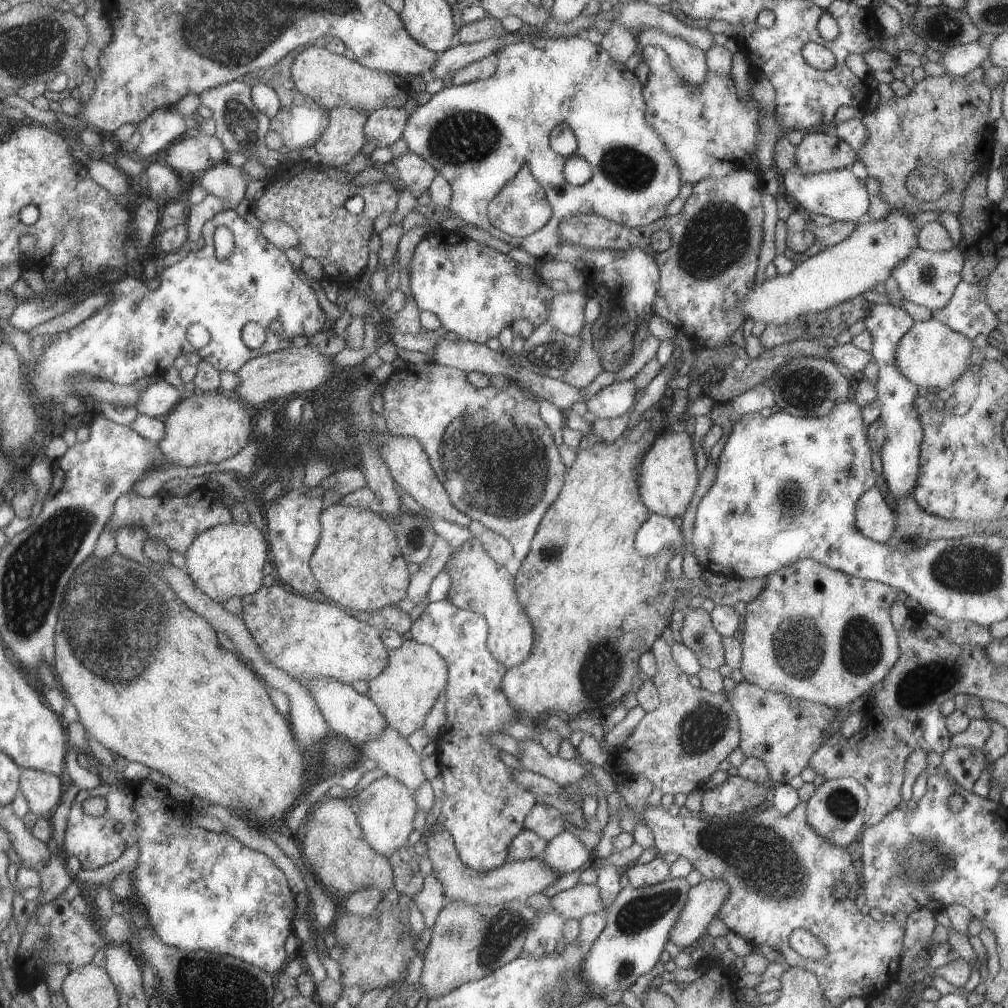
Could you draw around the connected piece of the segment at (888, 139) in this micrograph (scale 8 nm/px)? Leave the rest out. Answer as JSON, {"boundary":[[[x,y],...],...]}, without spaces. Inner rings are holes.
{"boundary":[[[980,67],[960,77],[947,73],[938,76],[927,75],[922,80],[916,81],[905,97],[893,96],[881,100],[872,109],[866,107],[863,109],[860,121],[865,127],[866,139],[856,150],[856,156],[865,166],[868,176],[879,183],[878,195],[887,202],[889,211],[909,216],[925,210],[935,210],[936,213],[950,212],[956,216],[956,212],[960,211],[965,185],[975,171],[988,165],[994,143],[993,124],[987,115],[990,88],[983,84],[982,76],[983,70]],[[916,166],[933,166],[947,177],[949,183],[947,191],[937,200],[932,202],[917,200],[905,190],[905,177]]]}

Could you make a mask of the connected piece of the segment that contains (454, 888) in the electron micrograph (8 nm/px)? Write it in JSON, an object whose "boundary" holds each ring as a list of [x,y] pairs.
{"boundary":[[[434,822],[428,829],[428,833],[423,834],[423,836],[423,844],[426,846],[427,857],[432,864],[433,876],[438,880],[439,884],[442,884],[442,895],[445,897],[446,901],[459,901],[468,905],[485,903],[489,906],[498,905],[513,899],[522,901],[535,892],[542,892],[546,886],[553,884],[553,881],[559,876],[555,870],[552,871],[548,866],[545,866],[540,859],[527,859],[524,861],[507,860],[507,862],[499,865],[493,870],[480,873],[466,867],[459,860],[453,839],[446,828],[443,828],[441,825]]]}

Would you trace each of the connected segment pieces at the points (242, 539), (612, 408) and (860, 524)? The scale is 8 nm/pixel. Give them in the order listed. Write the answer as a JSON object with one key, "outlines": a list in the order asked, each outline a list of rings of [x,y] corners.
{"outlines":[[[[231,521],[228,525],[217,525],[206,531],[200,532],[191,541],[191,544],[185,549],[183,556],[185,558],[185,572],[191,579],[191,582],[204,592],[213,602],[224,604],[226,600],[253,594],[261,587],[263,574],[261,568],[265,560],[269,557],[267,537],[264,532],[255,528],[253,523],[243,524],[237,521]]],[[[630,380],[610,384],[587,398],[586,410],[595,418],[617,418],[633,406],[636,392]]],[[[881,484],[866,490],[854,506],[854,527],[869,540],[884,543],[894,527],[894,511],[881,498]]]]}

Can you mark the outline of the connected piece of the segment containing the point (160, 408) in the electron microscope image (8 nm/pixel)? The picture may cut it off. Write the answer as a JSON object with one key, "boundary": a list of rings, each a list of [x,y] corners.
{"boundary":[[[157,381],[138,392],[135,408],[139,413],[163,418],[179,401],[184,394],[171,386],[168,382]]]}

